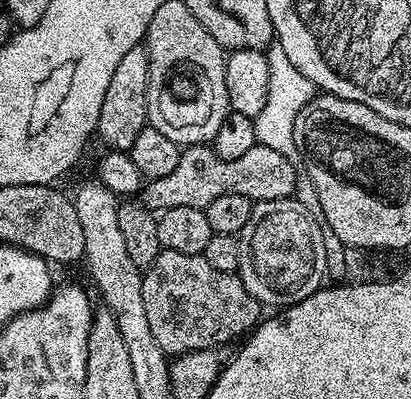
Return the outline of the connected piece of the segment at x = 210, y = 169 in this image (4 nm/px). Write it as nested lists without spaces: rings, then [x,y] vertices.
[[[211,144],[189,145],[181,152],[178,167],[174,167],[170,175],[162,175],[162,179],[151,179],[147,182],[142,201],[153,211],[163,211],[170,207],[204,209],[214,203],[218,195],[227,193],[246,195],[254,203],[291,197],[298,184],[296,169],[292,164],[289,158],[278,155],[278,151],[265,145],[250,147],[246,155],[233,161],[218,156]]]

